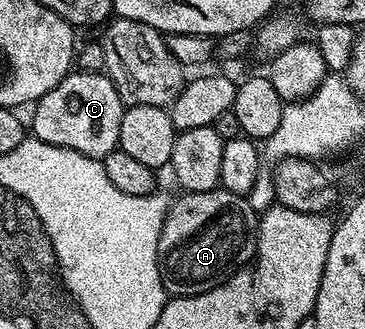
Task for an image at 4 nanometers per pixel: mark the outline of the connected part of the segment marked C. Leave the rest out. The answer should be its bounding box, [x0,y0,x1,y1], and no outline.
[29,71,125,161]

